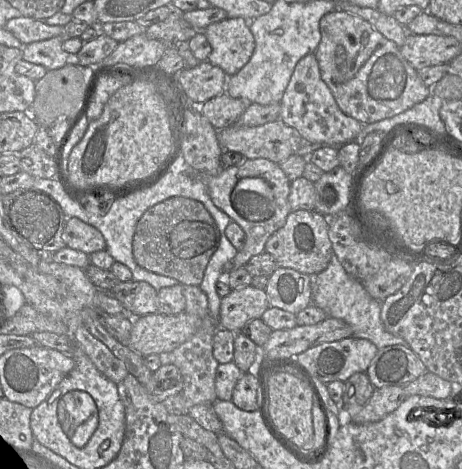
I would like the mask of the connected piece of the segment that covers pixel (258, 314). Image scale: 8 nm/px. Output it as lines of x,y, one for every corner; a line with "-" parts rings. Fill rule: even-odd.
252,286
231,290
221,298
219,328
238,333
251,320
260,319
269,307
265,290

